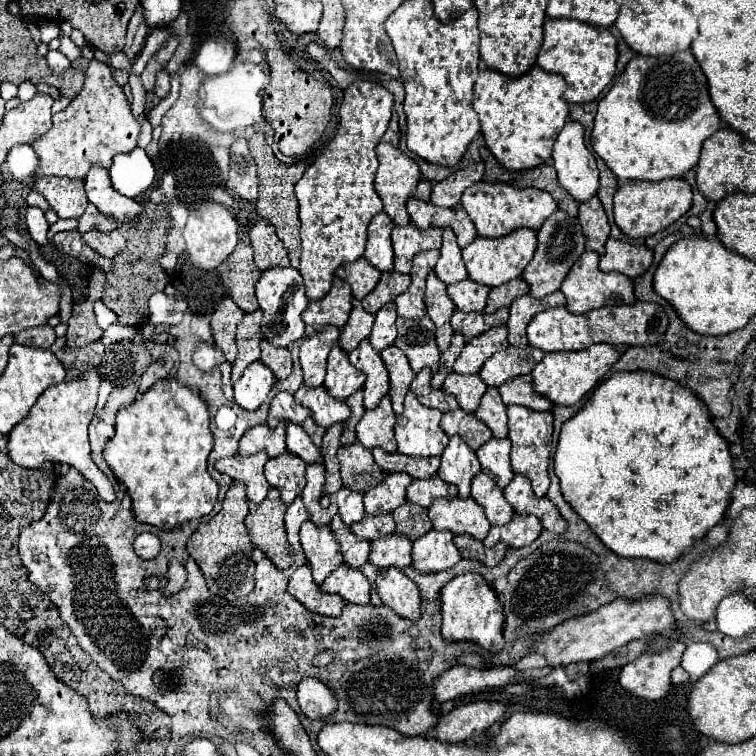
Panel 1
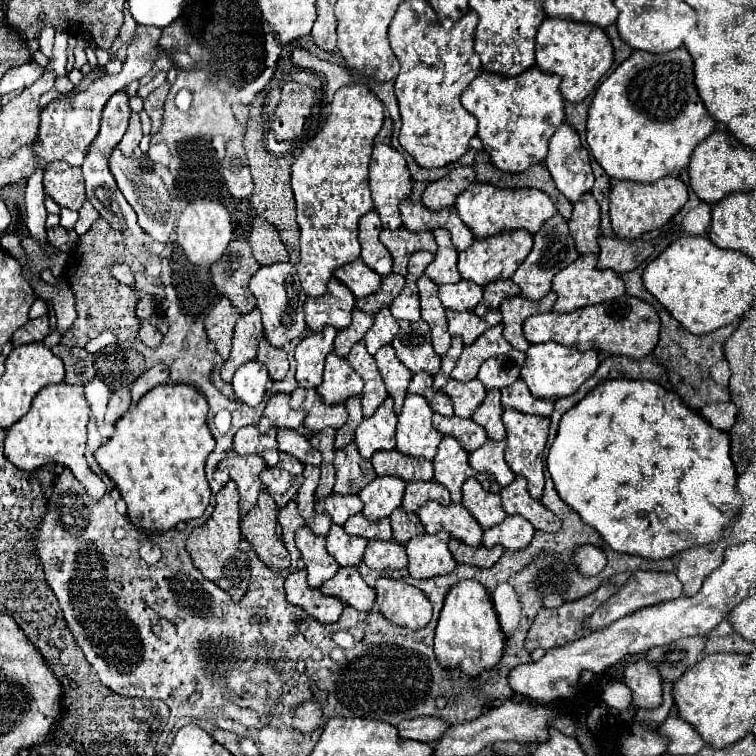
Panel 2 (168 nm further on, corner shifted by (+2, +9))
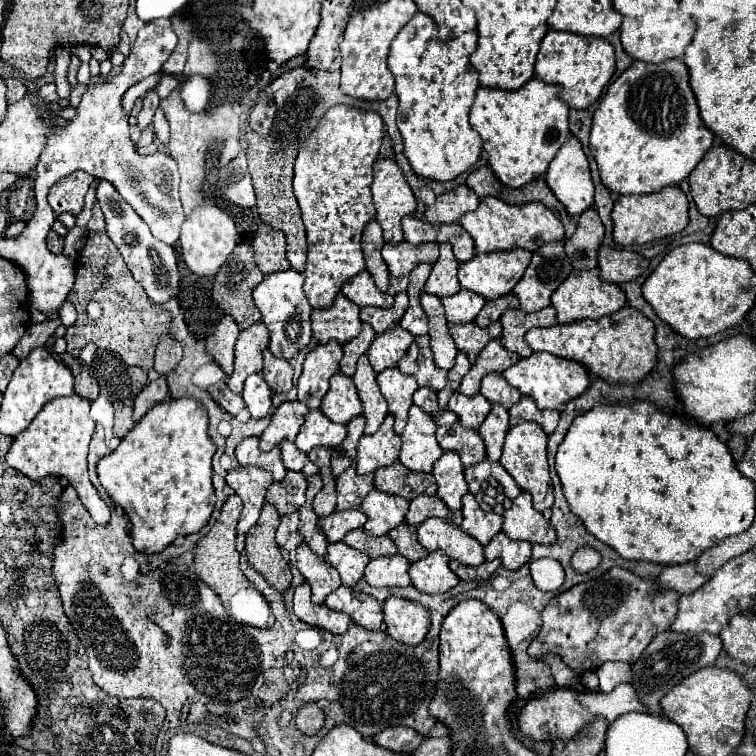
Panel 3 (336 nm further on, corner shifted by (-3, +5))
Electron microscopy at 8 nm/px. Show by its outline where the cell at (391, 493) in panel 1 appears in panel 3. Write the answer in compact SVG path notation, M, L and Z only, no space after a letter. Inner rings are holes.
M373 488L363 500L361 510L367 514L367 522L363 526L365 532L369 536L383 536L405 520L409 500L395 494L383 494L381 490Z

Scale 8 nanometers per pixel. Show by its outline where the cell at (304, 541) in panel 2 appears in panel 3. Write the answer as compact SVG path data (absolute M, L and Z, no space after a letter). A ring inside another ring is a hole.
M305 542L297 546L297 568L309 582L313 592L313 602L317 604L325 602L327 594L331 594L335 588L341 586L339 572L325 558L311 554L311 548Z

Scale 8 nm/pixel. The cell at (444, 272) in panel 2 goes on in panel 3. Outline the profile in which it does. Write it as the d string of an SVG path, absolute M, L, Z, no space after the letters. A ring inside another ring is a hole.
M439 244L441 248L441 256L439 260L433 264L433 272L429 276L429 280L425 282L425 290L445 298L445 296L453 296L459 292L459 280L457 280L457 268L459 262L453 256L453 250L449 244Z

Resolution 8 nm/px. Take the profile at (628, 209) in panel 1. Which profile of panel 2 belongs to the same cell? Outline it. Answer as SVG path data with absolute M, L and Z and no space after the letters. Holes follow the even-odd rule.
M664 176L652 184L612 180L610 186L610 220L618 238L638 238L644 232L664 226L688 200L688 190L676 176Z

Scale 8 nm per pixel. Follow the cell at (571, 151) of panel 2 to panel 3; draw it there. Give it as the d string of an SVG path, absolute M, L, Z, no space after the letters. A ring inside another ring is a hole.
M571 136L551 160L545 180L571 216L593 206L593 180L581 142Z

